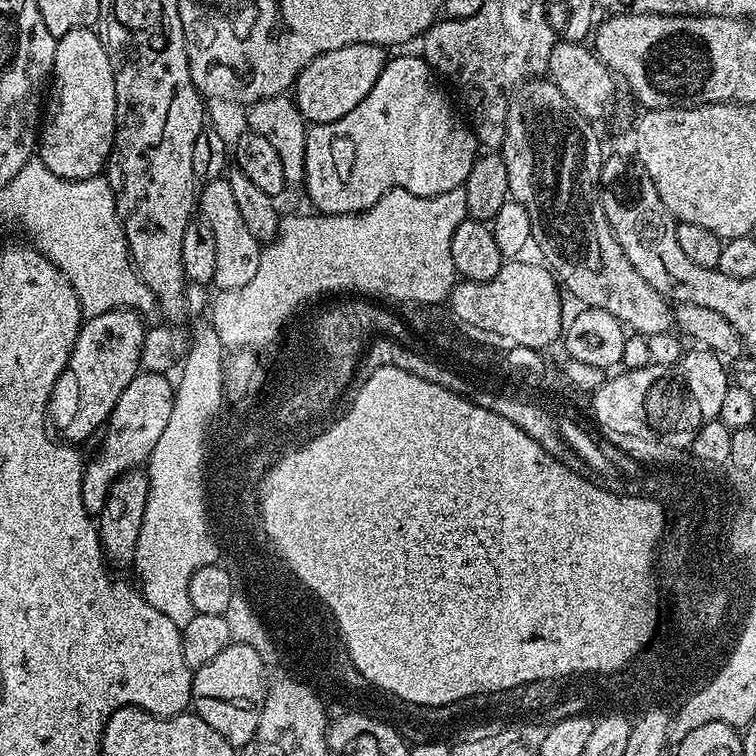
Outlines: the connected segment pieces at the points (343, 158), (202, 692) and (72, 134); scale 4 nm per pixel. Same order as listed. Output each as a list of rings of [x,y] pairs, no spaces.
[[[419,55],[396,56],[393,60],[391,57],[382,74],[378,74],[378,82],[374,82],[370,94],[366,94],[350,114],[334,122],[309,127],[303,187],[308,188],[308,196],[317,213],[345,216],[364,212],[392,188],[405,188],[415,196],[437,196],[446,194],[446,190],[463,188],[470,166],[474,166],[478,155],[476,137],[472,135],[471,127],[456,117],[451,102],[436,83],[436,73]]]
[[[228,644],[213,661],[193,671],[191,707],[206,726],[214,726],[214,730],[218,730],[218,734],[222,734],[233,748],[243,749],[252,743],[262,718],[266,702],[264,680],[264,670],[256,652],[252,652],[252,648],[232,648]]]
[[[75,28],[62,34],[56,41],[50,95],[46,100],[46,111],[43,113],[42,127],[38,133],[38,158],[64,180],[88,180],[91,176],[99,176],[105,171],[115,138],[116,95],[110,58],[102,46],[99,31],[92,28]]]

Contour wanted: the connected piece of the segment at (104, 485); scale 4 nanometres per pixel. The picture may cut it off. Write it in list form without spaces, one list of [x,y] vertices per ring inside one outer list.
[[[139,371],[135,378],[122,390],[122,398],[108,415],[104,441],[96,452],[96,457],[87,461],[82,478],[82,502],[89,514],[99,514],[107,500],[112,483],[124,472],[143,465],[158,443],[158,437],[170,422],[170,410],[174,395],[174,384],[163,372]]]

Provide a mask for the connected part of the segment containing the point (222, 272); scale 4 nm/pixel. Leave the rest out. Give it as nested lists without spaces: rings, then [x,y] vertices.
[[[227,179],[211,180],[199,189],[198,212],[199,215],[200,212],[204,215],[201,216],[203,223],[210,226],[214,234],[214,250],[218,250],[215,287],[225,292],[246,286],[246,282],[251,282],[255,272],[258,271],[262,245],[254,238],[254,234],[250,234],[250,230],[246,230],[246,222],[242,222],[242,213],[238,210],[238,205],[234,203],[234,190]]]

